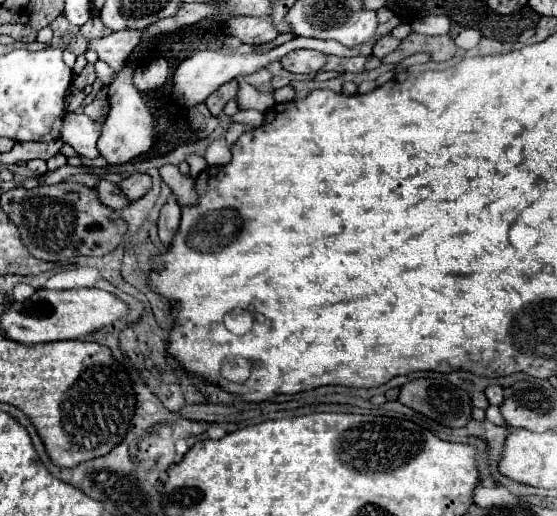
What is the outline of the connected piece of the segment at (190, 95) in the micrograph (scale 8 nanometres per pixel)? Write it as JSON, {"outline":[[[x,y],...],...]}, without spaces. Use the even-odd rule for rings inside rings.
{"outline":[[[392,17],[390,21],[380,23],[380,27],[378,27],[378,31],[376,31],[376,39],[370,41],[368,45],[364,43],[364,45],[354,47],[354,49],[344,47],[342,43],[336,43],[336,41],[318,41],[318,39],[296,37],[296,39],[292,39],[292,41],[288,41],[288,43],[284,43],[284,45],[280,45],[280,47],[268,51],[268,53],[262,53],[262,55],[260,55],[260,53],[248,53],[248,55],[238,55],[238,53],[234,53],[234,55],[224,55],[224,53],[220,53],[220,51],[198,51],[198,53],[194,53],[192,57],[184,59],[184,61],[178,65],[178,69],[174,71],[174,77],[172,77],[172,99],[174,99],[178,105],[186,107],[186,109],[188,109],[188,107],[194,107],[194,105],[198,105],[198,103],[204,103],[206,97],[208,97],[210,93],[214,93],[222,83],[226,83],[226,81],[230,81],[230,79],[236,79],[238,75],[254,73],[254,71],[266,67],[270,61],[278,61],[282,55],[286,55],[286,53],[290,53],[290,51],[294,51],[294,49],[302,49],[302,47],[318,49],[318,51],[322,51],[322,53],[326,53],[326,55],[338,55],[338,57],[356,57],[356,55],[368,57],[368,55],[372,53],[374,43],[376,43],[380,37],[388,35],[394,27],[398,27],[398,25],[402,25],[402,23],[406,23],[406,21],[400,19],[400,17]]]}

